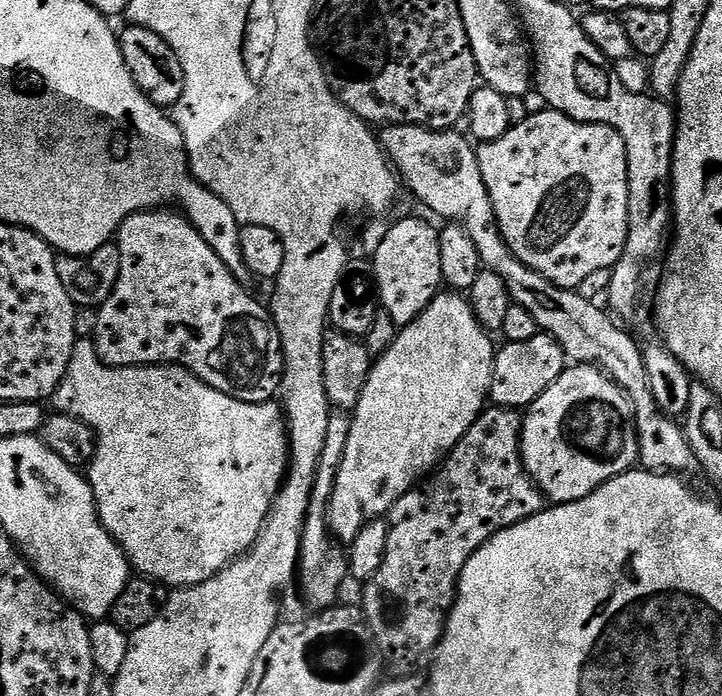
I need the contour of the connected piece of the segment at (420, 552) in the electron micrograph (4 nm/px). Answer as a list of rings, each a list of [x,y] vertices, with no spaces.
[[[499,406],[485,407],[478,419],[470,426],[470,430],[466,430],[464,437],[444,457],[442,466],[437,467],[419,486],[411,488],[395,504],[390,515],[387,517],[388,525],[390,526],[390,542],[386,542],[386,562],[382,562],[382,570],[378,570],[378,574],[374,579],[367,581],[363,585],[364,604],[362,603],[362,611],[364,613],[364,620],[370,626],[370,630],[376,639],[376,644],[380,648],[380,659],[383,661],[387,673],[389,670],[390,673],[388,674],[391,679],[413,677],[421,673],[422,671],[420,670],[423,666],[425,669],[425,666],[431,661],[444,633],[444,627],[448,621],[448,614],[451,612],[456,601],[456,583],[460,581],[462,570],[466,566],[466,562],[470,562],[473,554],[490,538],[494,538],[494,534],[501,532],[502,529],[514,526],[518,522],[522,522],[531,516],[537,516],[537,514],[544,511],[546,497],[537,488],[536,483],[528,476],[528,472],[524,469],[524,463],[522,462],[520,435],[522,434],[523,425],[524,421],[521,413],[515,408],[502,408]]]

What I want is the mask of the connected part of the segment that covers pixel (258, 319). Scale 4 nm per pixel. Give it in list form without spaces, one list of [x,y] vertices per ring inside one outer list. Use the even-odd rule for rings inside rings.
[[[149,210],[146,212],[135,212],[122,222],[119,232],[114,237],[115,243],[119,245],[121,252],[121,270],[118,273],[117,284],[113,292],[101,304],[96,313],[96,330],[94,333],[94,343],[96,353],[102,363],[108,364],[112,368],[138,368],[141,366],[155,366],[158,364],[170,364],[185,368],[188,372],[193,372],[199,380],[206,381],[214,390],[222,390],[222,394],[230,394],[230,398],[238,398],[242,402],[254,402],[255,404],[266,404],[273,399],[272,396],[281,391],[282,377],[284,375],[284,351],[280,348],[280,335],[276,329],[276,321],[273,320],[271,311],[264,308],[247,292],[245,285],[226,270],[222,258],[206,246],[202,234],[187,218],[176,210]]]

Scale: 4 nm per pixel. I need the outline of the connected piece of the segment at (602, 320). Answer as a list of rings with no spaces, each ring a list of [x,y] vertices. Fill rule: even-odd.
[[[389,124],[379,133],[378,139],[407,191],[409,188],[444,222],[459,222],[462,225],[466,234],[470,234],[474,246],[478,246],[481,265],[506,282],[512,302],[533,315],[541,333],[552,336],[572,364],[592,364],[595,368],[603,368],[616,385],[627,392],[628,399],[636,409],[636,435],[640,438],[639,467],[661,474],[699,473],[700,463],[683,427],[673,417],[662,414],[662,410],[658,410],[658,402],[654,402],[641,345],[636,345],[635,338],[626,329],[619,328],[615,324],[617,321],[603,307],[600,309],[594,301],[587,300],[583,291],[563,288],[550,282],[538,274],[538,270],[530,270],[530,266],[523,264],[514,250],[510,250],[500,229],[498,214],[494,214],[490,190],[486,190],[486,182],[482,182],[482,166],[478,166],[477,149],[473,141],[461,132],[435,132],[432,128],[413,124]]]

